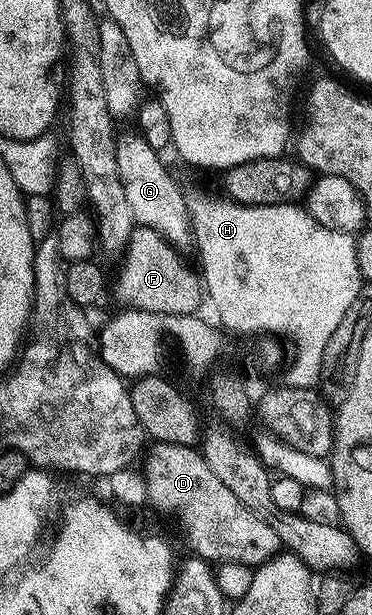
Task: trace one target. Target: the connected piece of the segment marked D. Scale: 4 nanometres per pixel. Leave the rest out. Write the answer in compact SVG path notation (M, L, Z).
M154 444L144 454L143 472L149 491L148 504L157 509L179 511L183 515L183 521L189 531L189 539L193 547L192 552L196 556L210 563L241 564L250 567L264 565L282 552L283 546L277 532L266 521L256 517L254 513L243 507L227 487L223 487L222 481L215 476L215 471L207 467L205 456L192 445L163 445Z

